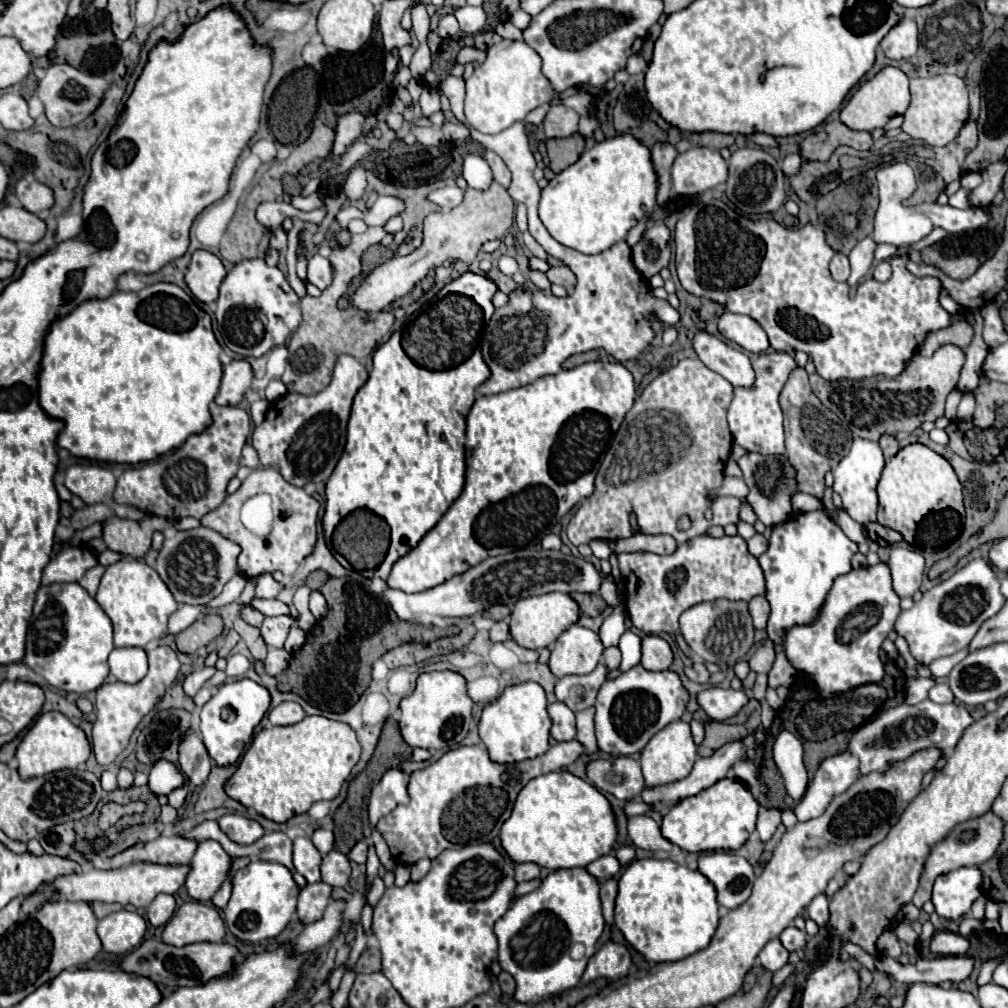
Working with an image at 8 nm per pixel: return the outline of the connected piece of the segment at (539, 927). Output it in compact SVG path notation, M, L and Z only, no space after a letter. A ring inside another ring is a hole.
M586 868L556 870L542 880L540 888L520 896L496 922L496 936L500 944L498 962L502 970L510 972L516 980L516 1002L536 1004L574 988L580 982L582 972L594 954L594 944L604 930L598 890L598 880L592 878ZM574 944L584 944L584 958L570 958L570 946Z

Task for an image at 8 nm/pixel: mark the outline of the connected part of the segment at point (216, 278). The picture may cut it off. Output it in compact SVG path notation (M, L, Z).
M196 250L192 254L184 282L200 302L210 304L218 298L218 288L224 276L226 268L218 256L208 250Z

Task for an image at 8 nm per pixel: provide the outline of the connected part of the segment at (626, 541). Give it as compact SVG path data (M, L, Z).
M632 534L632 538L620 538L620 542L610 542L612 552L656 552L672 554L676 550L676 540L668 534Z

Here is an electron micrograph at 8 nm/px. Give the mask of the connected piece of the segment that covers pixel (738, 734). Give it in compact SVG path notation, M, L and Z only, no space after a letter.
M706 722L706 736L704 742L698 746L700 756L712 756L722 744L742 740L748 736L746 728L742 724L726 724L726 722Z

